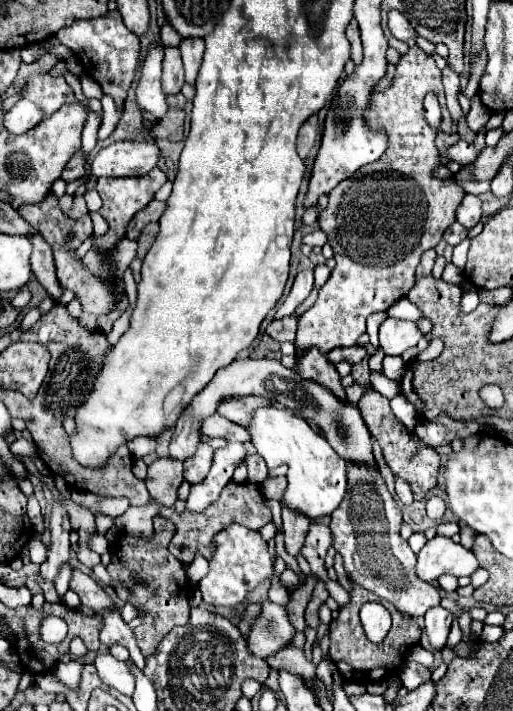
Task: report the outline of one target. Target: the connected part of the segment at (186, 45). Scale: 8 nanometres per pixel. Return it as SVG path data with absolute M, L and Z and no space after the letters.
M182 40L180 44L182 52L182 62L186 70L186 82L194 84L198 68L202 64L202 54L204 54L204 40Z

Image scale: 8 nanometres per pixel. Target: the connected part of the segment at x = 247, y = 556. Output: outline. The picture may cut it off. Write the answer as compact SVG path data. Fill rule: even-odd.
M232 524L230 528L226 528L226 532L220 532L216 536L216 554L210 562L210 572L198 586L202 590L206 604L234 608L246 602L248 590L252 590L254 586L258 586L258 582L272 576L274 576L274 564L268 554L268 544L262 540L260 532Z

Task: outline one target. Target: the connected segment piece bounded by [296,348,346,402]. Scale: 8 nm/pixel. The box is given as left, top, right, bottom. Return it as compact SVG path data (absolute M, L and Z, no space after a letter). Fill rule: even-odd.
M312 348L304 356L298 356L296 372L300 374L302 380L316 382L316 384L324 386L326 390L330 390L338 400L346 402L346 392L344 392L344 386L340 384L340 376L338 376L334 364L330 364L326 360L326 356L320 354L318 350Z

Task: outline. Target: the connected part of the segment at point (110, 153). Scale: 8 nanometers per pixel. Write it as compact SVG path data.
M122 140L102 148L92 160L92 176L146 176L160 160L154 140Z

